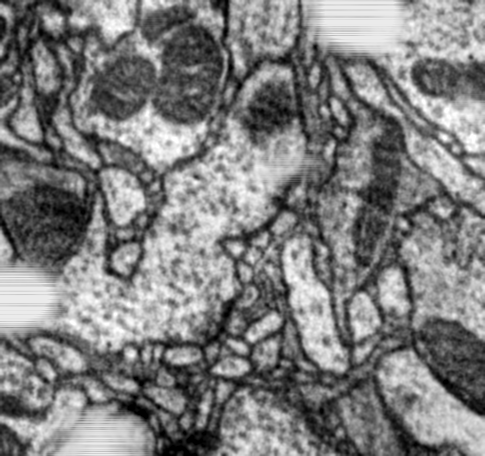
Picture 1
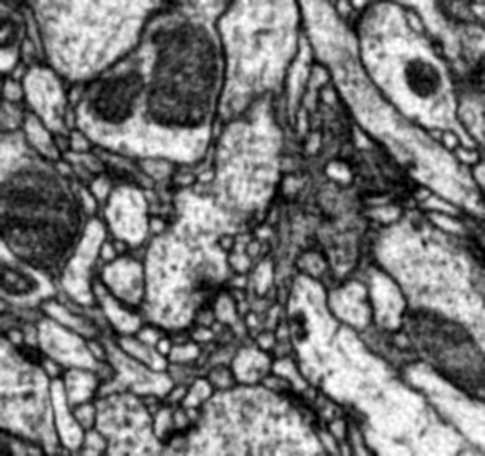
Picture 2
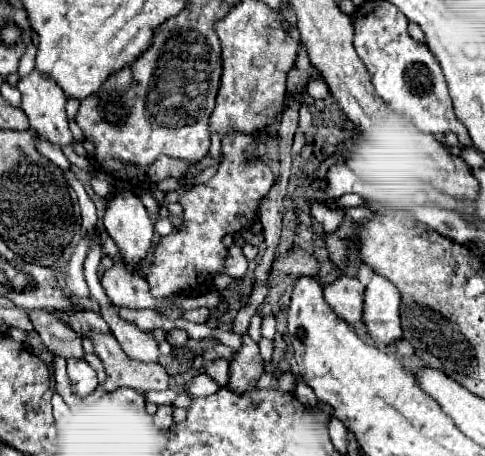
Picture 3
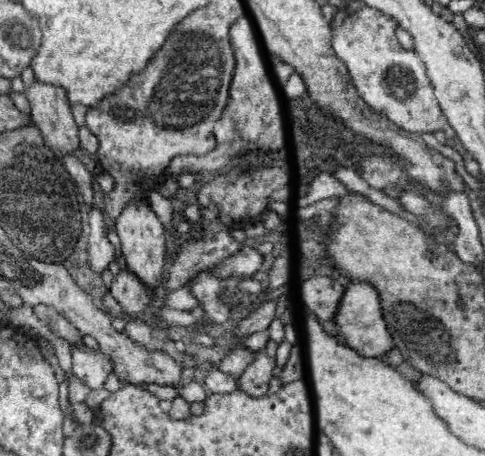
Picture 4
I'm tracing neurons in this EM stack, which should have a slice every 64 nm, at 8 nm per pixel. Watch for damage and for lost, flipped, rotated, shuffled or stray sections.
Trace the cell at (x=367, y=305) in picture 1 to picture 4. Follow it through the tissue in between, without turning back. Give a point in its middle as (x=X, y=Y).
(x=321, y=295)

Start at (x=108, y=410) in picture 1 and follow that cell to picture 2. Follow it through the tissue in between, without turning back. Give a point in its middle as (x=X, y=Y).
(x=86, y=415)

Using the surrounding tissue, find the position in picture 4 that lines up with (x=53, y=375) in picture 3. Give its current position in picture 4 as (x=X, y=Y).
(x=60, y=374)

